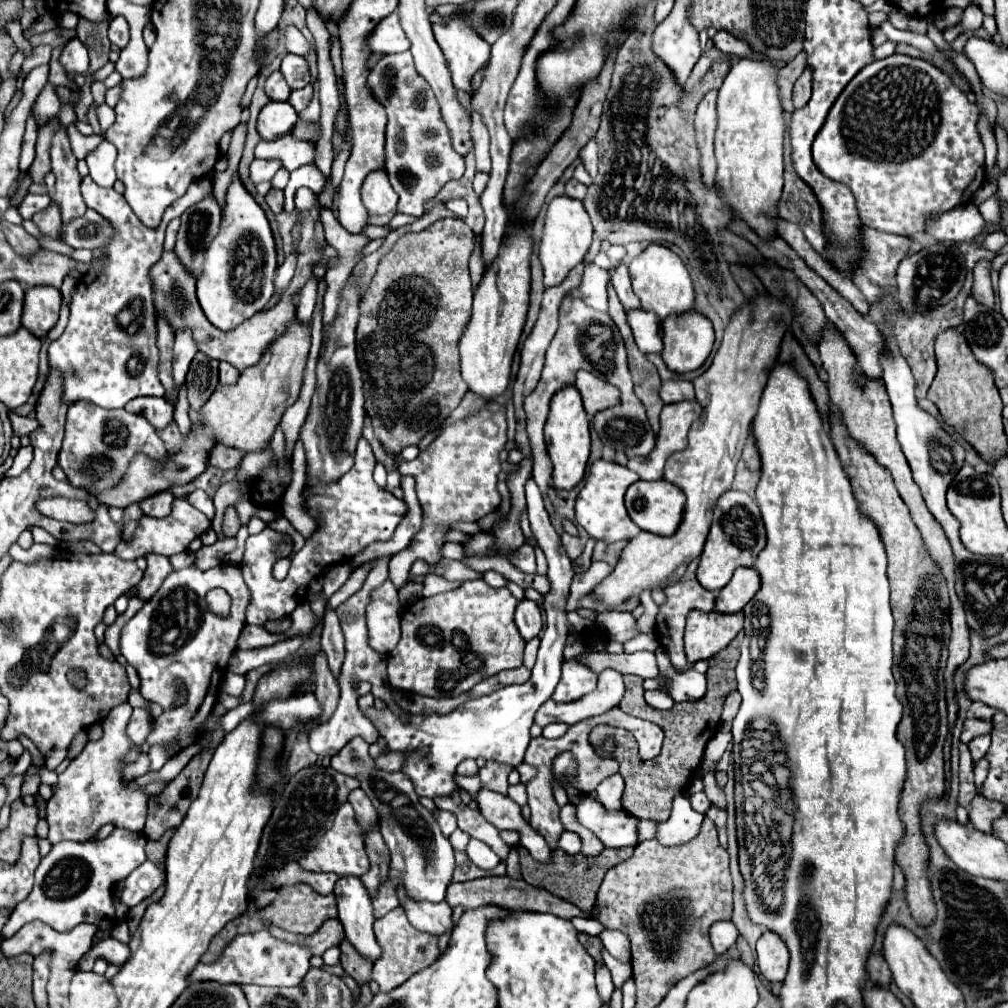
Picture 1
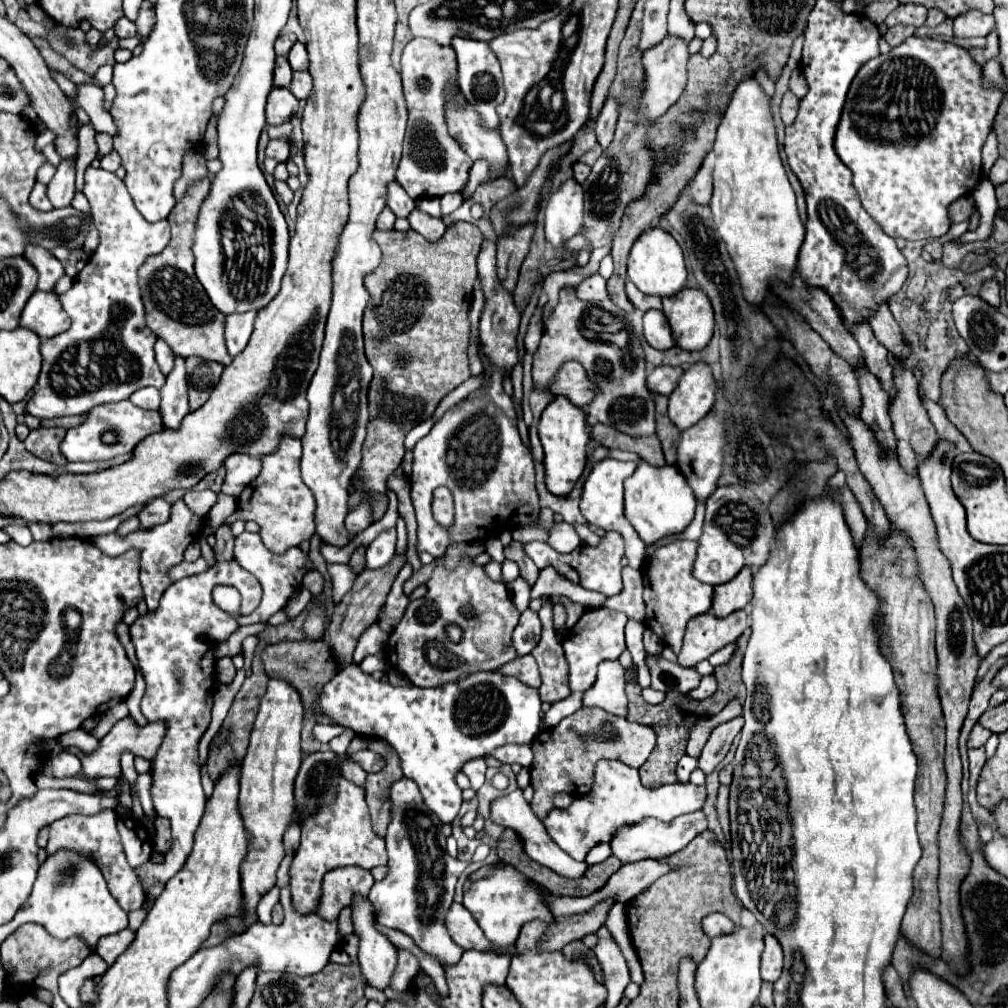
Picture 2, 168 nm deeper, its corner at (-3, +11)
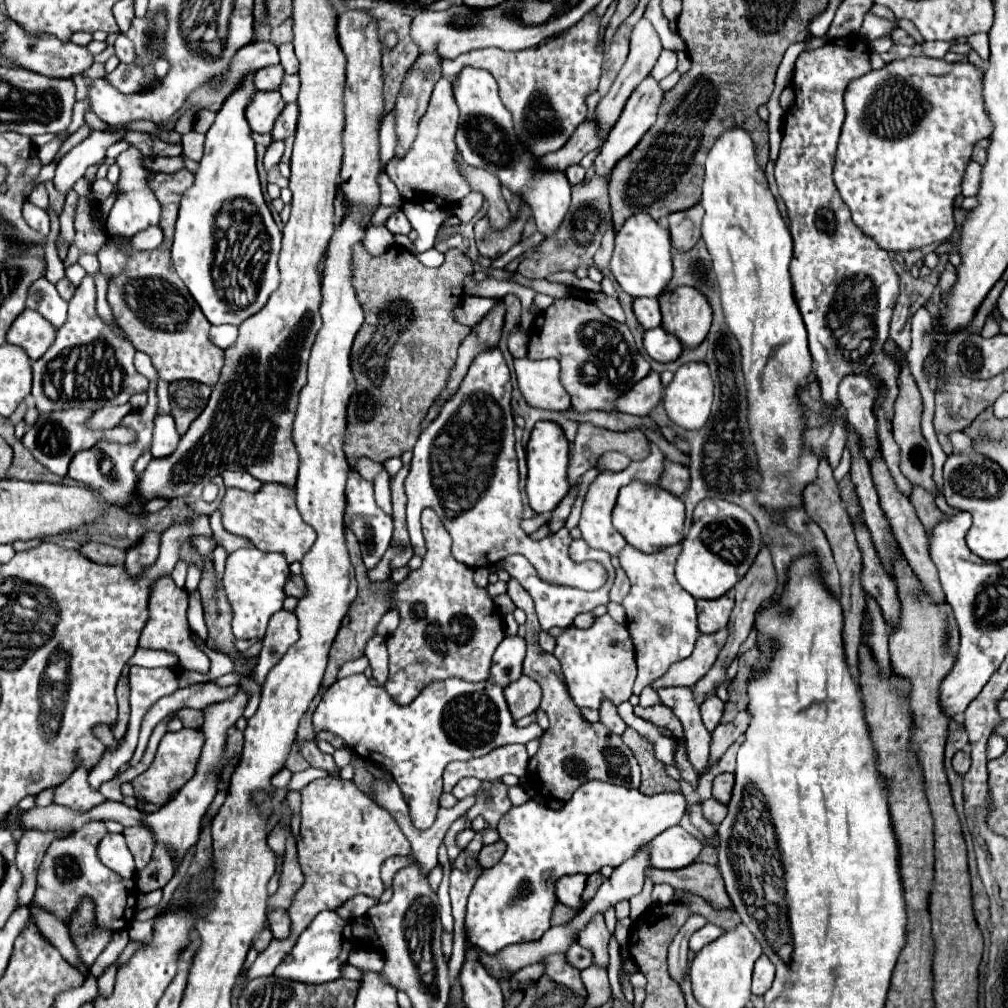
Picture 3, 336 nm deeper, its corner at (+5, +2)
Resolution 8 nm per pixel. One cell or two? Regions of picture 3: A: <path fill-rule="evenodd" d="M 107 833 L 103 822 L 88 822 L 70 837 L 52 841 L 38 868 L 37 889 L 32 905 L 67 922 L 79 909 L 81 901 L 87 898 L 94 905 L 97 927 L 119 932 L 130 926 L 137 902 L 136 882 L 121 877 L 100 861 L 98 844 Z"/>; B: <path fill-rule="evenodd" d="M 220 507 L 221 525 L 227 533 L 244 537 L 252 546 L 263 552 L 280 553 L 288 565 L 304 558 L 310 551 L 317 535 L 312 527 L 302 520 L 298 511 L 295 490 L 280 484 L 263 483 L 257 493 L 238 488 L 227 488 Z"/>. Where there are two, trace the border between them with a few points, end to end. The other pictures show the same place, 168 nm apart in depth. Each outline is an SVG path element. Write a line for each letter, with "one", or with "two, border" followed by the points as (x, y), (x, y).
A: one
B: one

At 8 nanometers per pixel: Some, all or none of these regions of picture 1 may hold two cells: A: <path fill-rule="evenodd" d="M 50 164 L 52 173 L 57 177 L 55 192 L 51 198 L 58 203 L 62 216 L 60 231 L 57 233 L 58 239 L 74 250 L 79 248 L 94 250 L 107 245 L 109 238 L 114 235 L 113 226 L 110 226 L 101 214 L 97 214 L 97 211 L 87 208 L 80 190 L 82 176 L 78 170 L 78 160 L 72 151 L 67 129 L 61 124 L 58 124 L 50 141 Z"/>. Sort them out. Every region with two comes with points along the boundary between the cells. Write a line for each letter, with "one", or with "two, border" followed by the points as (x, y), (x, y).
A: two, border (87, 208), (82, 215), (62, 222)

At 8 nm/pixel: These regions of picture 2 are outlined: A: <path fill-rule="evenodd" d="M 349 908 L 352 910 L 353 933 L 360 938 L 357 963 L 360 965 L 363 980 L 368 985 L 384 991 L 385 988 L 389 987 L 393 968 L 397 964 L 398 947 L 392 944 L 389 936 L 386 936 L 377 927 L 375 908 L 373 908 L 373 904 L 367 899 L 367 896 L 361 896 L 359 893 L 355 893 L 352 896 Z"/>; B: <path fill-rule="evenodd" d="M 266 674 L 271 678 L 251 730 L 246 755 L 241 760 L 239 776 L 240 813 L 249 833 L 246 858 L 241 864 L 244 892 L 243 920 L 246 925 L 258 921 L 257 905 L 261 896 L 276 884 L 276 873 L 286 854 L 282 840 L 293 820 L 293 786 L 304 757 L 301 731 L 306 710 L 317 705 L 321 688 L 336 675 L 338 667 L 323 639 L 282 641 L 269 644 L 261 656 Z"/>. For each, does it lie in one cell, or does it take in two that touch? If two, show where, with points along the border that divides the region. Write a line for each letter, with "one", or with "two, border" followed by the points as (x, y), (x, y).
A: one
B: two, border (271, 679), (280, 679), (285, 682), (299, 696), (301, 704), (306, 709)

